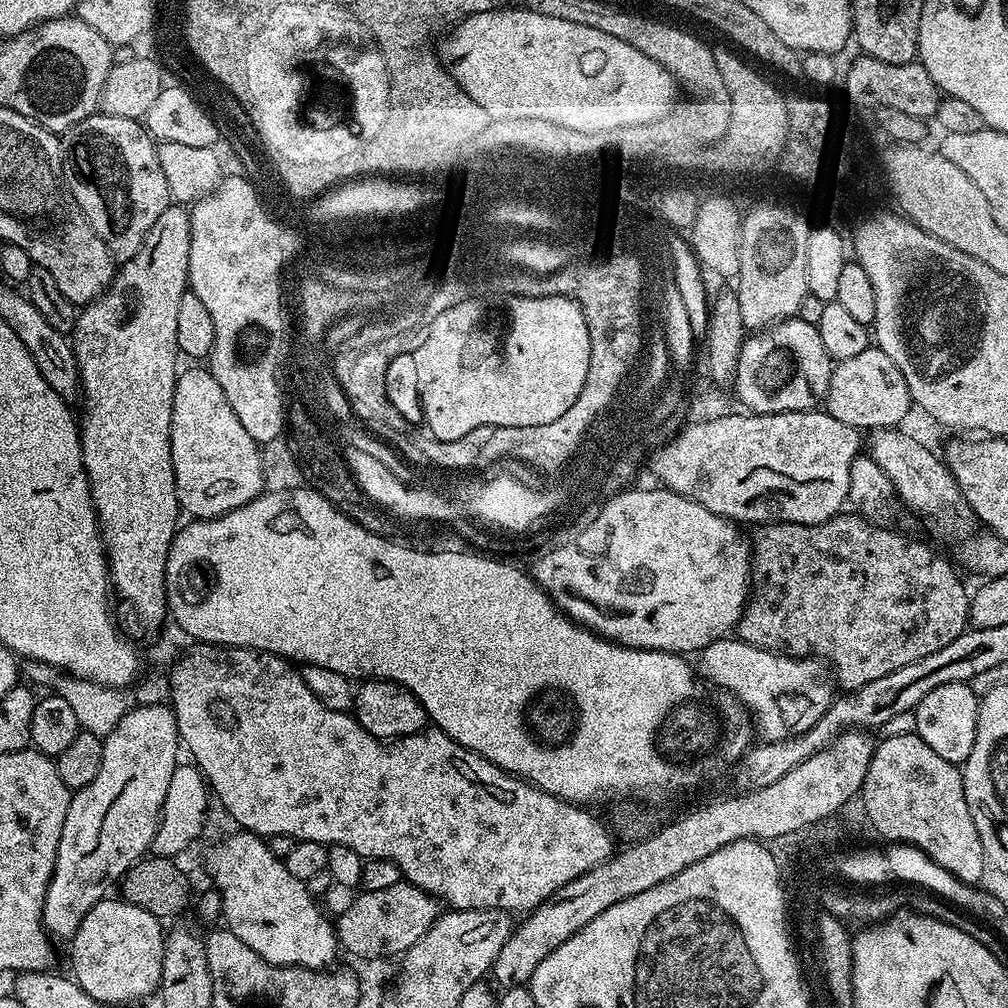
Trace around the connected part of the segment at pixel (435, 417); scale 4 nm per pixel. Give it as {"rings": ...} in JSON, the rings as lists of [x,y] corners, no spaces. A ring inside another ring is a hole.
{"rings":[[[517,296],[509,299],[506,307],[508,307],[508,317],[505,320],[496,320],[493,324],[480,320],[480,308],[464,308],[459,309],[455,314],[445,314],[445,316],[440,316],[440,321],[437,318],[434,319],[432,337],[419,341],[417,348],[420,349],[413,354],[410,366],[418,374],[418,390],[415,395],[418,397],[418,403],[423,412],[423,423],[428,424],[427,431],[434,439],[453,442],[454,439],[468,434],[470,430],[487,424],[494,427],[542,426],[544,423],[550,423],[561,417],[571,407],[577,406],[581,399],[583,384],[590,370],[591,348],[586,318],[579,302],[566,296]]]}

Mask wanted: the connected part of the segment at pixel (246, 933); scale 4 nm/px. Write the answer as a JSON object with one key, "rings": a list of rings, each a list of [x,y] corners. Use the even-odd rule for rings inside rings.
{"rings":[[[241,831],[239,835],[226,837],[208,864],[215,891],[220,893],[220,911],[223,923],[228,923],[227,931],[242,938],[254,954],[271,964],[331,969],[338,953],[336,929],[308,893],[309,885],[294,878],[283,859],[275,856],[256,833]]]}

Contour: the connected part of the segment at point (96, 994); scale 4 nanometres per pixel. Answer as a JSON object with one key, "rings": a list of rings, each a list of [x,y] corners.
{"rings":[[[123,898],[100,900],[82,918],[82,924],[72,936],[72,972],[77,984],[90,998],[112,1004],[132,1004],[155,993],[162,978],[162,958],[166,928],[154,914]]]}

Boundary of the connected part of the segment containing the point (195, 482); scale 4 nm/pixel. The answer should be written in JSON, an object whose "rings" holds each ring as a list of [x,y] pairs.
{"rings":[[[188,366],[179,373],[172,403],[172,461],[176,497],[181,513],[209,520],[246,506],[265,491],[262,448],[246,434],[242,422],[230,410],[222,386],[204,366]]]}

